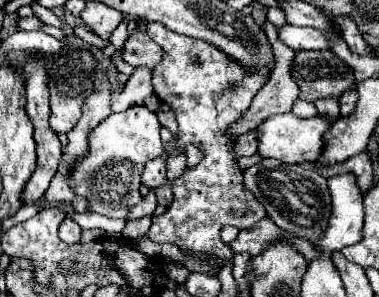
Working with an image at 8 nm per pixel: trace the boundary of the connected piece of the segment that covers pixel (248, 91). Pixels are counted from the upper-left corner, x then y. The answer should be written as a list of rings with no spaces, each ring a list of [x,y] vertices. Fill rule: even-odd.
[[[147,23],[147,33],[163,49],[163,59],[153,69],[155,95],[169,103],[177,115],[179,145],[185,147],[185,143],[197,143],[203,151],[203,161],[195,169],[185,169],[183,177],[171,183],[173,203],[163,215],[153,217],[147,237],[157,243],[175,243],[179,249],[209,253],[217,259],[205,263],[223,267],[225,261],[233,259],[233,251],[221,241],[221,227],[240,225],[241,229],[247,229],[267,215],[265,207],[243,187],[243,175],[235,165],[237,159],[231,153],[233,143],[227,139],[225,129],[245,115],[251,99],[267,81],[269,71],[261,69],[255,75],[247,75],[241,65],[217,47],[169,31],[161,23]],[[195,57],[199,61],[193,61]]]

